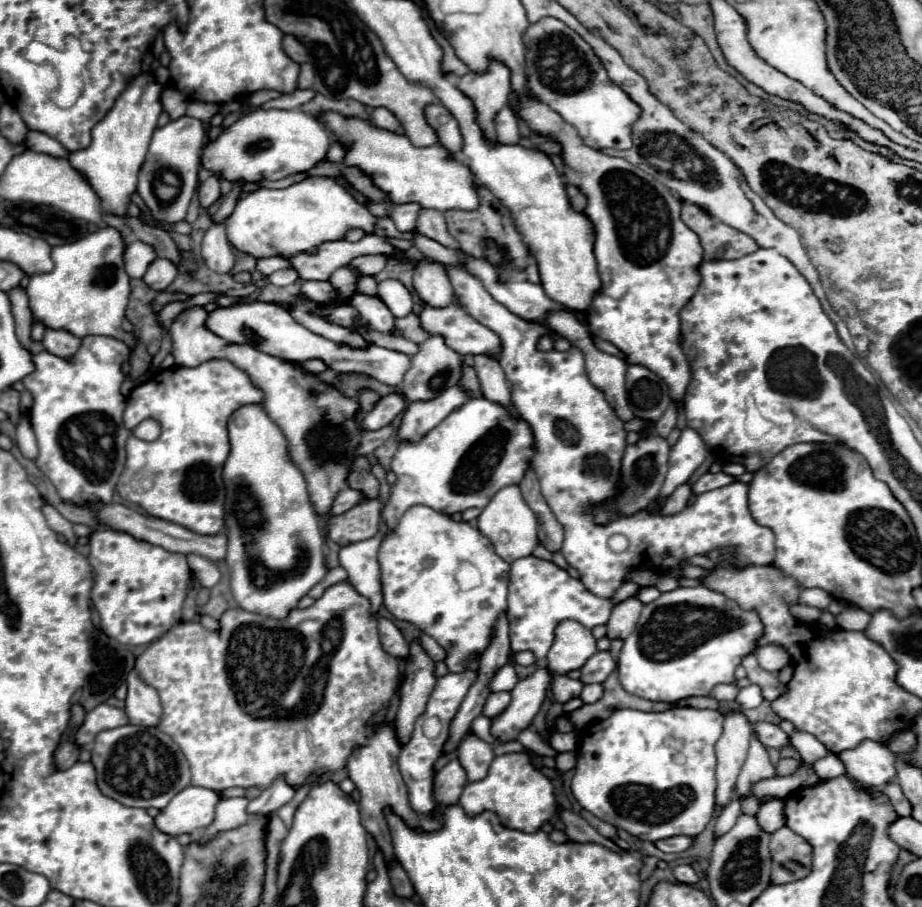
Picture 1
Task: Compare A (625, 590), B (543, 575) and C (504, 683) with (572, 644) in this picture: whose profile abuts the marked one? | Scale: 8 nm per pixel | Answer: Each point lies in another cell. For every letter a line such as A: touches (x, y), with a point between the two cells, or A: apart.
A: apart
B: touches (557, 627)
C: apart

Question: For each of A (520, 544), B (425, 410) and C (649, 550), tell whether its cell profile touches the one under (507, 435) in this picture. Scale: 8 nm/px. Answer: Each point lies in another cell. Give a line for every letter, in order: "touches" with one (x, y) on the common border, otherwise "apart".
A: touches (497, 492)
B: touches (436, 424)
C: touches (533, 436)

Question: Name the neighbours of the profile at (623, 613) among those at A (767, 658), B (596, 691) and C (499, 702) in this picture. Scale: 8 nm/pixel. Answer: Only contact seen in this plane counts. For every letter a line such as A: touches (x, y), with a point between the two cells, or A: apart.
A: apart
B: apart
C: apart

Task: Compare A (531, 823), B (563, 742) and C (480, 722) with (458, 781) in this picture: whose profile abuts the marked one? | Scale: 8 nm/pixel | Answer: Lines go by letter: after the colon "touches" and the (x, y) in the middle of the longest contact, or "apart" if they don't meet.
A: touches (461, 791)
B: apart
C: apart

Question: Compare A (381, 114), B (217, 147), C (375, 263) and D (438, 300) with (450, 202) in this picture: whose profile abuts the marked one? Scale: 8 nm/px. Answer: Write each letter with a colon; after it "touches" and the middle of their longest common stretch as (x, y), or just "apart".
A: touches (385, 129)
B: touches (325, 127)
C: apart
D: apart

